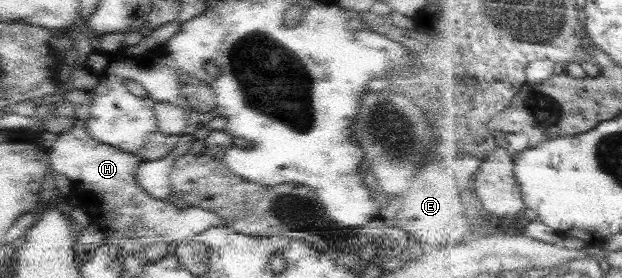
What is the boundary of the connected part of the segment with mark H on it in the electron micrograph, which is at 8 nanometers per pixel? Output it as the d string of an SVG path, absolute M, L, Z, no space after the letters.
M75 118L73 127L57 136L47 152L50 167L55 174L64 174L70 180L70 190L76 195L77 205L103 232L104 243L117 246L121 259L143 252L143 248L151 244L179 244L192 240L193 236L205 232L207 228L227 226L220 216L203 207L178 209L172 199L153 198L135 178L135 171L141 166L143 158L91 139L85 120Z

